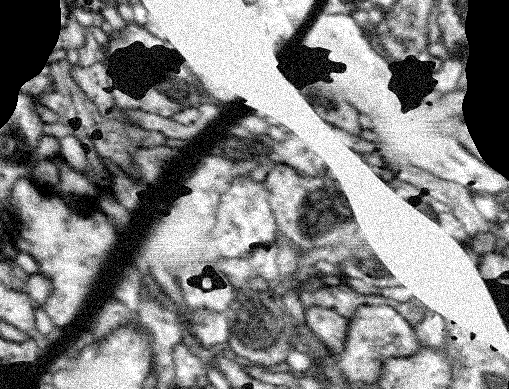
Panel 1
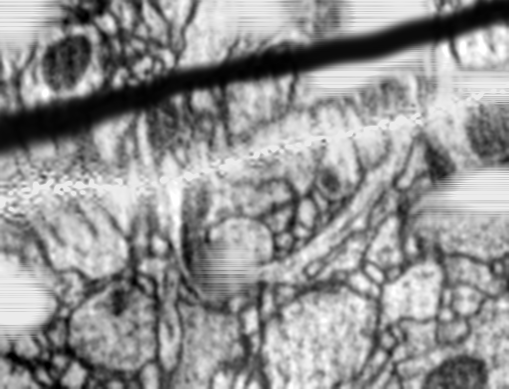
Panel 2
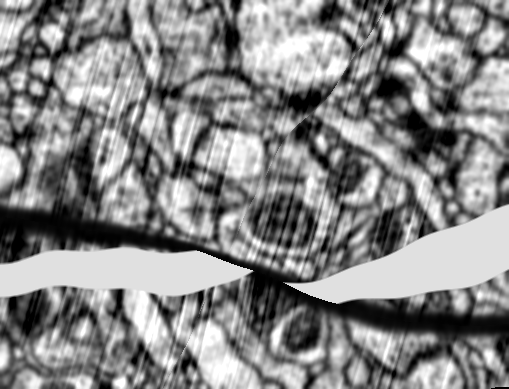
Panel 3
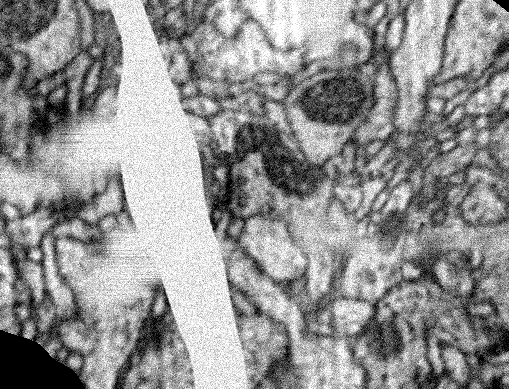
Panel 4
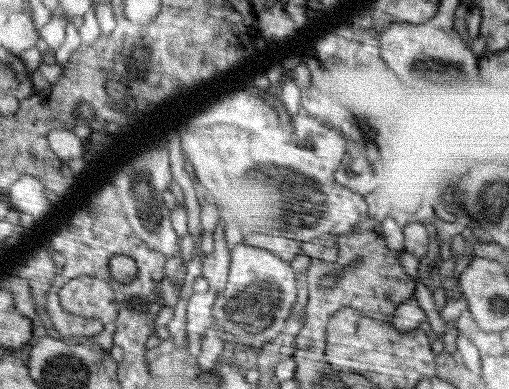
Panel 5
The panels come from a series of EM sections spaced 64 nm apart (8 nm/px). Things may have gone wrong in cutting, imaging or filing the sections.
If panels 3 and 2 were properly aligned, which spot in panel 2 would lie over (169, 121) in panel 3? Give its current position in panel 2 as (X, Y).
(182, 275)

